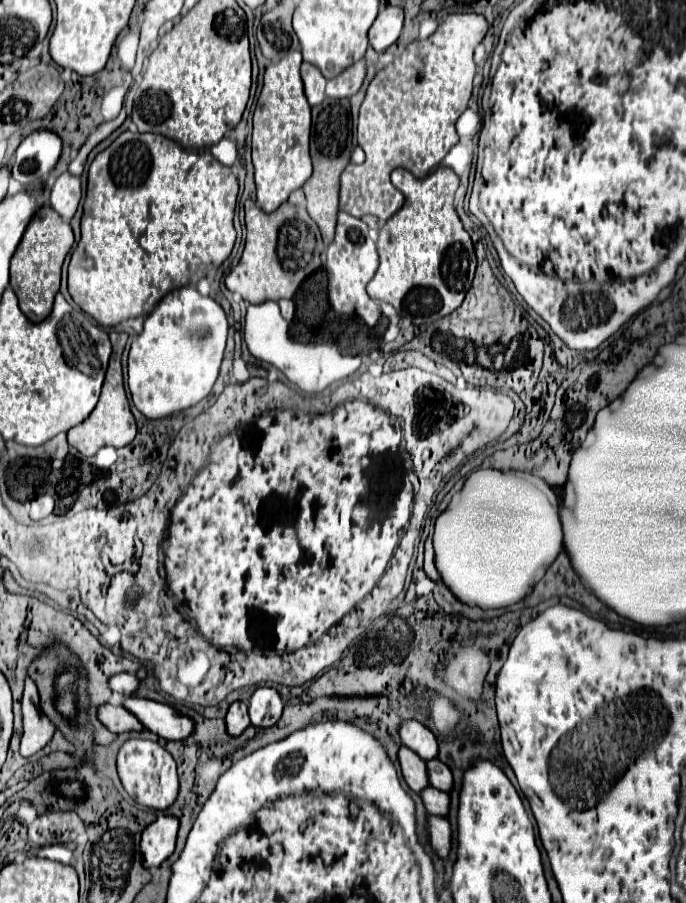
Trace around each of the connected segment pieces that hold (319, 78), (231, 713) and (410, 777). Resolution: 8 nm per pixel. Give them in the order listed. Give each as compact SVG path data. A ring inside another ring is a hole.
M302 63L302 81L304 81L308 103L320 105L324 101L324 87L326 87L326 79L320 73L320 69L312 63Z
M242 701L232 703L230 709L228 709L228 713L226 713L226 731L228 731L228 735L236 737L248 725L250 725L250 719L248 719L248 707L246 707L246 703L242 703Z
M400 747L400 765L402 765L402 775L408 787L416 793L422 793L430 783L428 783L428 769L426 761L420 759L412 749Z

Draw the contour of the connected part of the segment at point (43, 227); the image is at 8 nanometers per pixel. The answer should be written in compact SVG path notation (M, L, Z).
M50 205L40 207L34 219L30 221L30 227L24 231L24 237L10 263L10 285L20 301L22 313L30 321L44 321L50 315L54 297L60 289L62 263L72 243L74 243L74 233L70 223L62 221L60 215L56 215L56 211Z

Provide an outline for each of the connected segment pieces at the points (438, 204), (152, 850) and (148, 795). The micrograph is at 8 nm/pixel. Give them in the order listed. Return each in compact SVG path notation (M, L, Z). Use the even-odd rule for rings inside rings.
M440 165L424 179L416 179L408 169L394 169L392 183L396 189L404 193L406 203L380 229L380 237L378 237L380 267L376 275L372 277L372 281L368 283L368 295L376 301L390 303L402 317L410 317L414 325L434 323L450 315L456 307L462 305L464 295L470 289L474 271L476 271L474 243L454 209L454 193L460 181L458 181L458 175L450 167Z
M160 815L154 823L150 823L142 833L140 851L144 857L144 867L162 865L174 851L178 833L178 817Z
M128 739L120 749L116 757L118 775L124 785L124 789L130 793L130 797L148 807L148 809L166 809L174 803L178 795L178 775L176 775L176 763L172 755L160 747L156 741L148 739Z

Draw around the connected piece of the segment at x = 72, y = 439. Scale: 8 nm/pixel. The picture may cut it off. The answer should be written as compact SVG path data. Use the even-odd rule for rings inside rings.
M114 339L112 359L110 359L110 365L108 365L108 371L106 371L106 379L104 379L102 385L100 403L98 403L96 411L92 411L92 415L84 423L80 423L80 425L76 425L68 431L68 443L86 457L92 457L104 445L126 447L136 437L136 421L134 421L134 415L130 413L130 405L128 405L124 383L122 383L120 355L124 351L124 341L126 339Z

